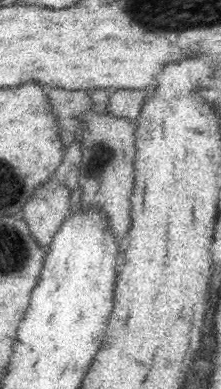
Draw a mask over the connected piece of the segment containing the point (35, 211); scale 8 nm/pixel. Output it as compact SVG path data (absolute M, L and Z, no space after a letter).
M55 178L38 185L24 206L24 220L40 248L48 251L54 235L69 215L70 192Z

